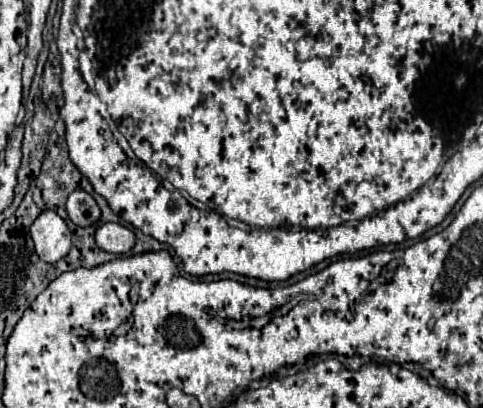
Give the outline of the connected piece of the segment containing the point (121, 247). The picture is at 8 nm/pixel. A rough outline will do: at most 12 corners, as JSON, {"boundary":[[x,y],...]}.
{"boundary":[[106,222],[96,230],[96,244],[110,254],[126,254],[134,232]]}

